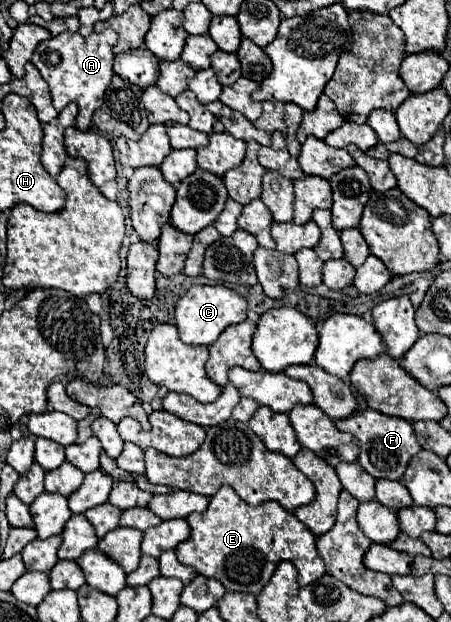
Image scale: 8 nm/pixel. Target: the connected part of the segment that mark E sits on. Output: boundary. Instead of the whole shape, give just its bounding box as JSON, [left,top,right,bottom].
[175,486,325,596]

